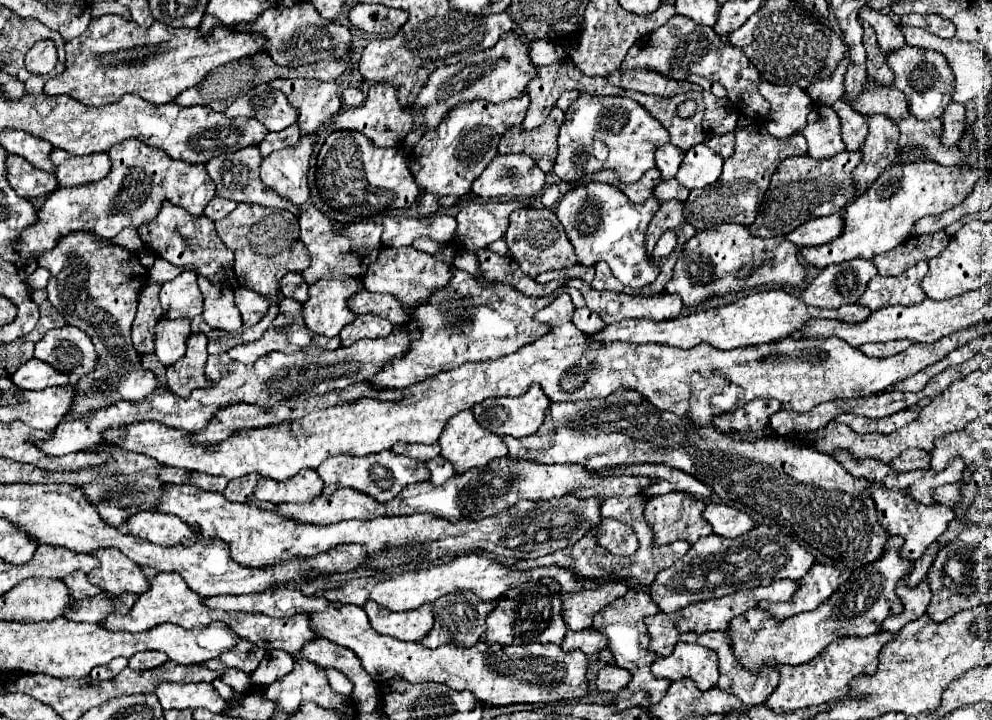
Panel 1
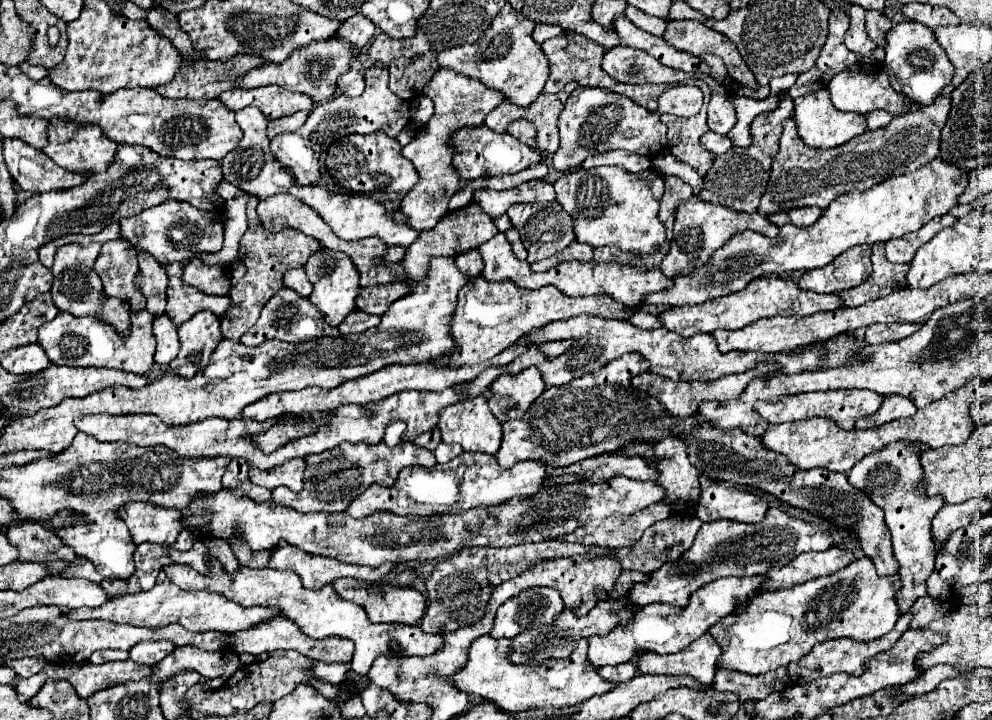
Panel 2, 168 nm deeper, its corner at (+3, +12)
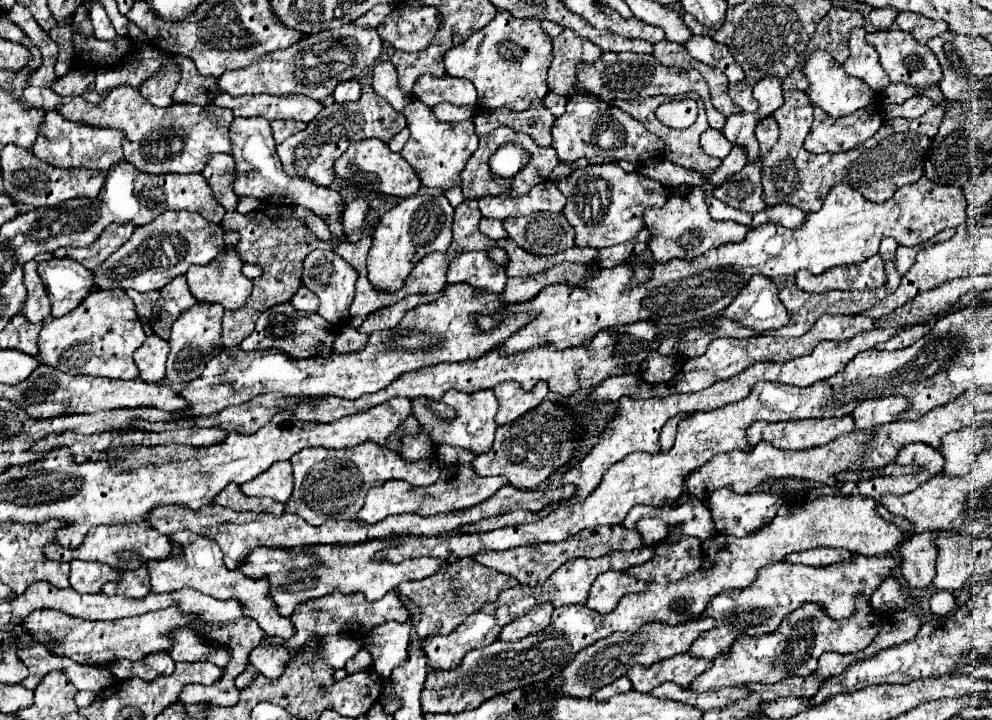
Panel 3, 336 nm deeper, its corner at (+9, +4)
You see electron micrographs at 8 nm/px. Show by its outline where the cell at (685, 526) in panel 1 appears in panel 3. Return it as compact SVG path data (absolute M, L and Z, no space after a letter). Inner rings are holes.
M678 414L678 416L670 418L670 420L664 424L664 428L662 428L662 432L660 432L660 450L662 450L662 452L668 452L668 450L672 448L678 422L680 422L684 416L686 416L686 414Z

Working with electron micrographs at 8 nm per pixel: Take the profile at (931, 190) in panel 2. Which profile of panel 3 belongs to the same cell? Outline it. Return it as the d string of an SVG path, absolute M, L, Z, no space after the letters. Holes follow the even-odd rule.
M926 176L914 184L898 188L886 204L872 204L848 184L838 184L826 196L824 206L806 216L802 228L788 230L778 224L762 224L750 230L742 242L718 246L690 262L678 258L666 264L652 262L654 276L632 290L626 290L626 284L632 278L630 262L616 268L602 268L598 276L574 288L566 284L546 286L538 292L538 296L534 296L534 300L506 304L500 312L476 316L476 326L480 332L490 332L510 314L532 314L534 318L526 326L498 344L498 352L502 352L502 356L512 356L514 352L542 348L542 344L550 344L554 348L578 346L592 338L598 330L618 324L634 324L640 320L654 324L690 324L710 320L722 312L756 274L766 278L790 276L800 270L820 274L840 264L858 264L874 256L880 240L888 236L900 246L918 246L934 238L944 228L958 228L964 224L968 218L966 206L962 188L940 186Z

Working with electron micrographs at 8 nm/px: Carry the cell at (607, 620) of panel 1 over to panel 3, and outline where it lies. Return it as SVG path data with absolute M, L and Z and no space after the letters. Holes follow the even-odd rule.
M604 572L592 584L586 606L596 612L610 612L624 594L642 590L646 590L646 584L628 576L626 572Z

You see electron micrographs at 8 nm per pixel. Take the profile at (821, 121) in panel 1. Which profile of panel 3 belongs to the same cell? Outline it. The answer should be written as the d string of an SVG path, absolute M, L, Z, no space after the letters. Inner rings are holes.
M814 106L814 122L804 140L804 148L812 154L836 154L866 142L866 138L872 138L882 126L882 114L868 110L872 108L862 108L844 118L832 118Z

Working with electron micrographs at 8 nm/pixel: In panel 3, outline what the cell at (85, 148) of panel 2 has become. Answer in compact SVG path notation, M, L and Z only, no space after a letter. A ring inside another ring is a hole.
M46 112L44 126L38 132L38 138L34 142L32 152L56 166L56 168L90 168L90 170L108 170L112 164L120 162L122 156L122 142L124 134L114 128L94 128L70 120L62 120L58 112Z

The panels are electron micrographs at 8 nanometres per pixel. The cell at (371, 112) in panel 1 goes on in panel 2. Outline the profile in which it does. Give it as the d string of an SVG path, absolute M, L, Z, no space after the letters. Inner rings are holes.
M370 68L366 90L362 96L356 98L336 96L328 102L316 104L306 124L300 126L296 132L278 134L270 142L270 150L276 156L276 160L294 174L298 184L308 186L320 180L320 156L334 140L350 134L370 134L376 130L382 130L390 138L396 138L396 134L408 124L408 120L410 120L408 104L400 100L396 94L392 94L388 88L388 68Z

